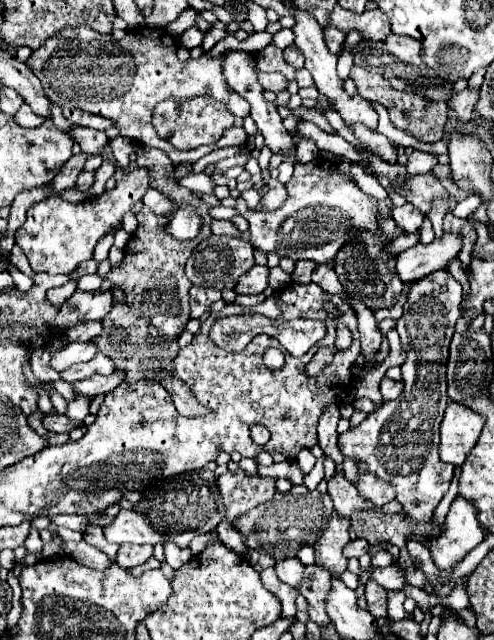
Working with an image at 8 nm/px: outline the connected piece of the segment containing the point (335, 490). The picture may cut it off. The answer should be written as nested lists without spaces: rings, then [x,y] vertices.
[[[342,472],[342,476],[332,476],[328,480],[328,494],[330,494],[332,502],[334,502],[334,510],[340,512],[342,516],[350,516],[356,510],[370,510],[370,508],[374,508],[370,502],[366,502],[356,492],[356,486],[350,484],[344,478],[344,472]]]

